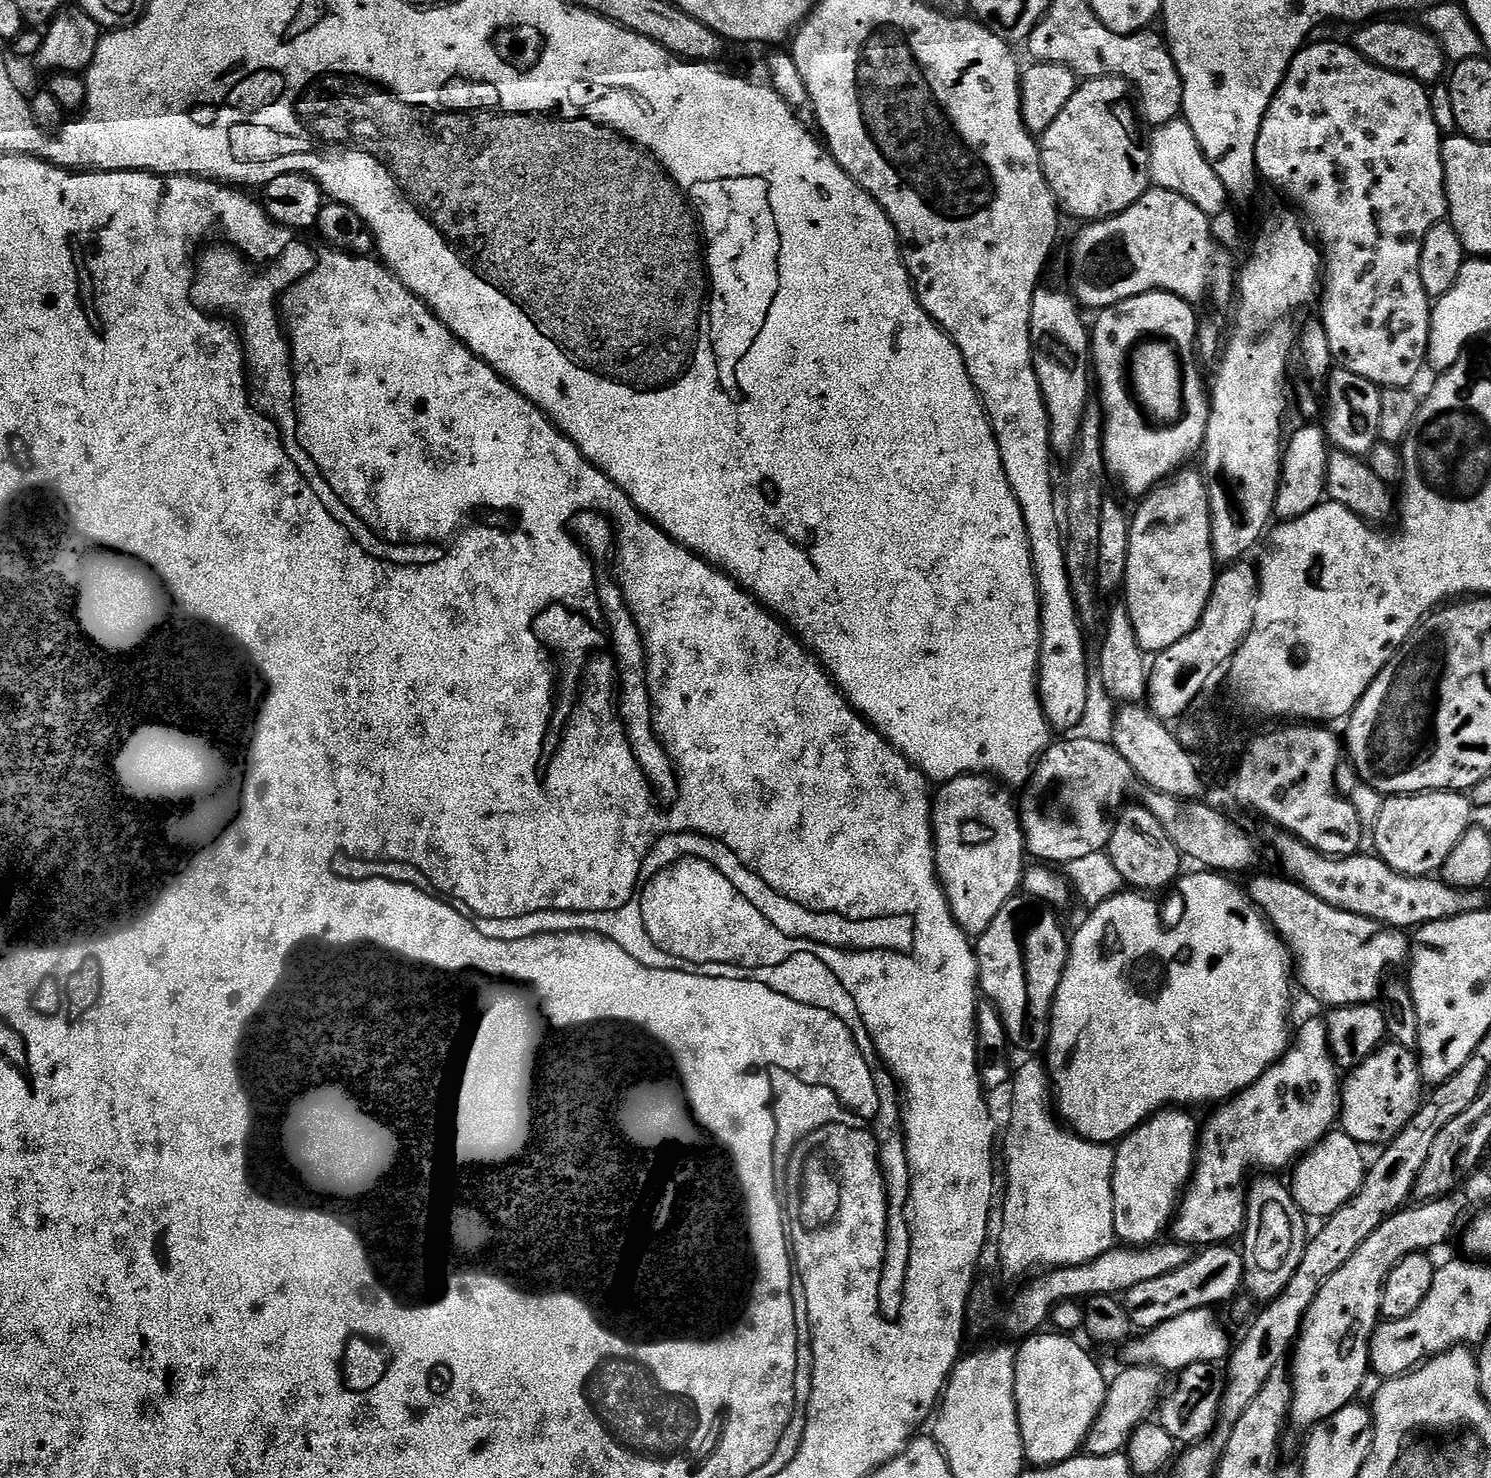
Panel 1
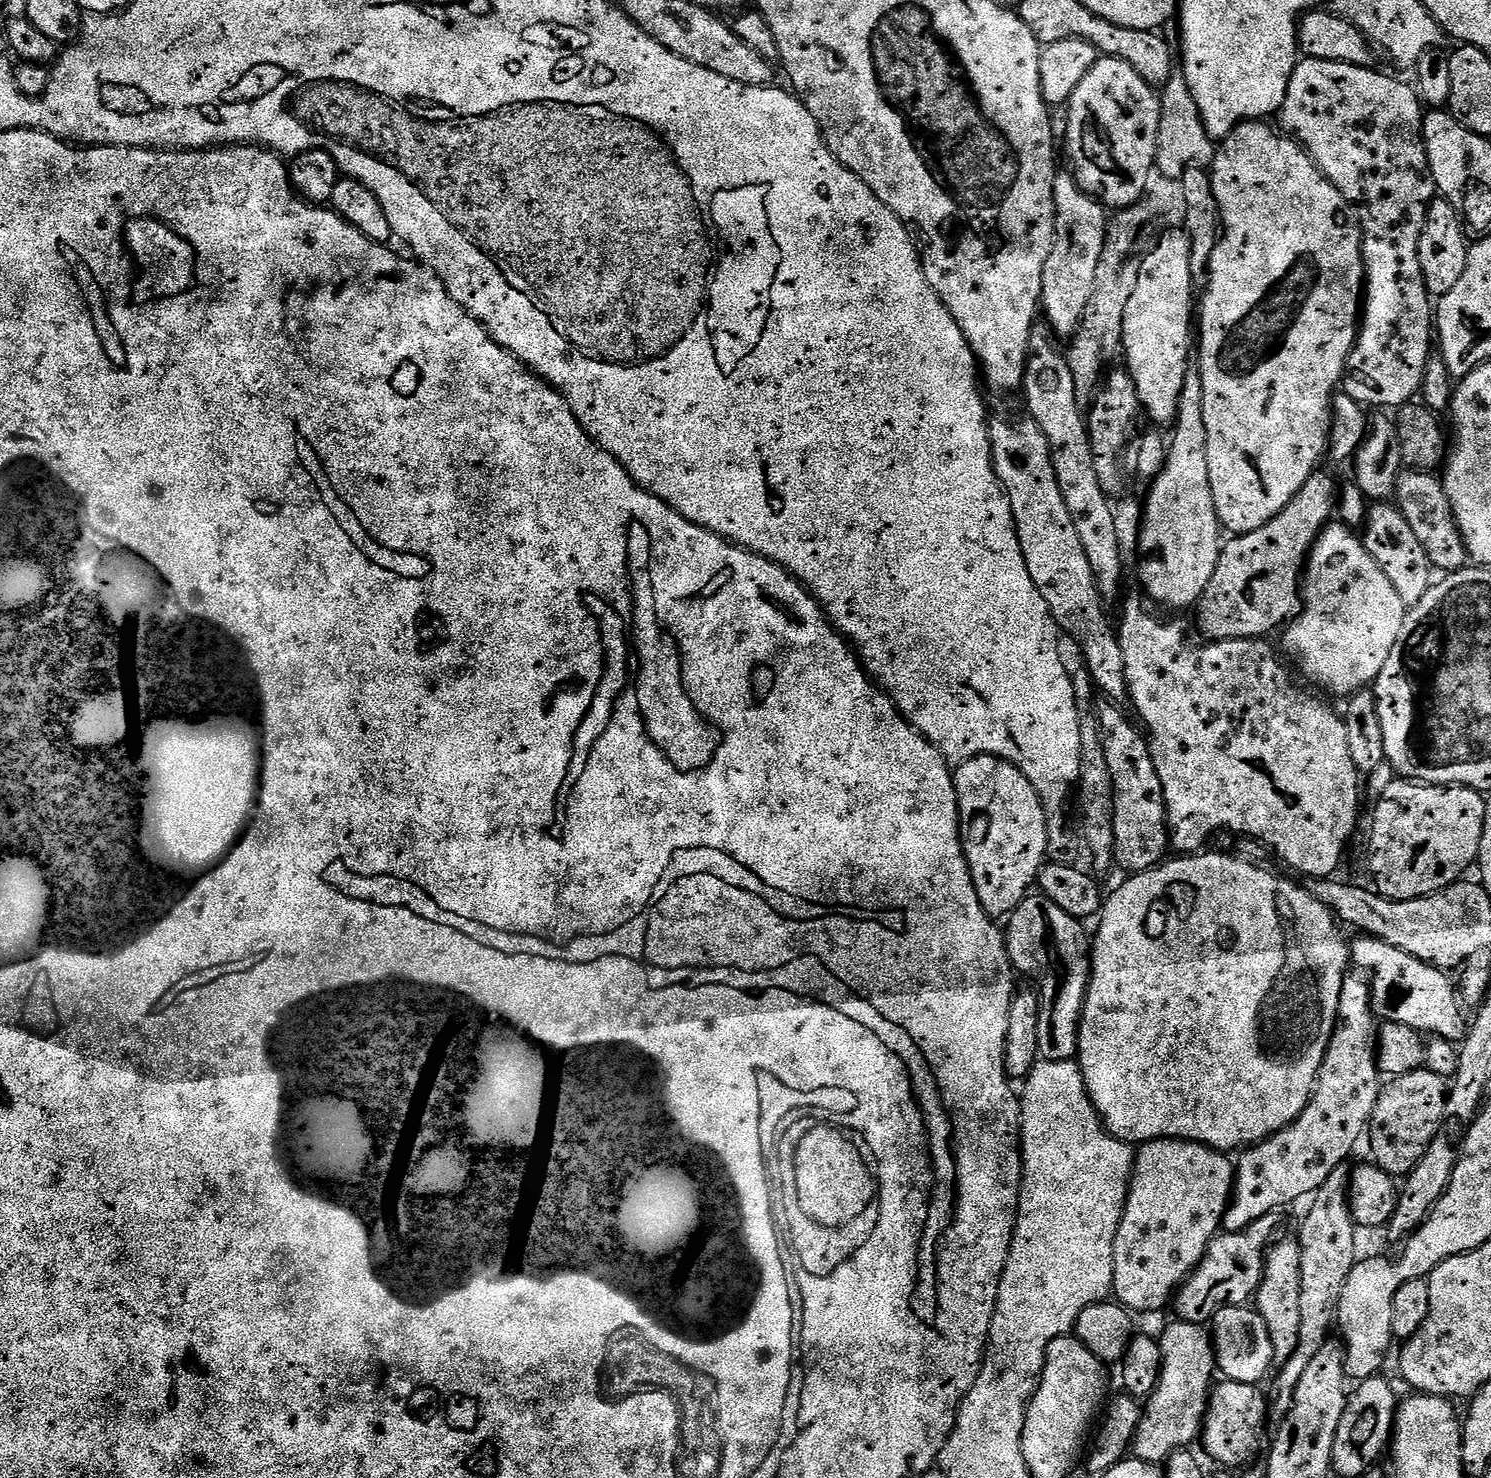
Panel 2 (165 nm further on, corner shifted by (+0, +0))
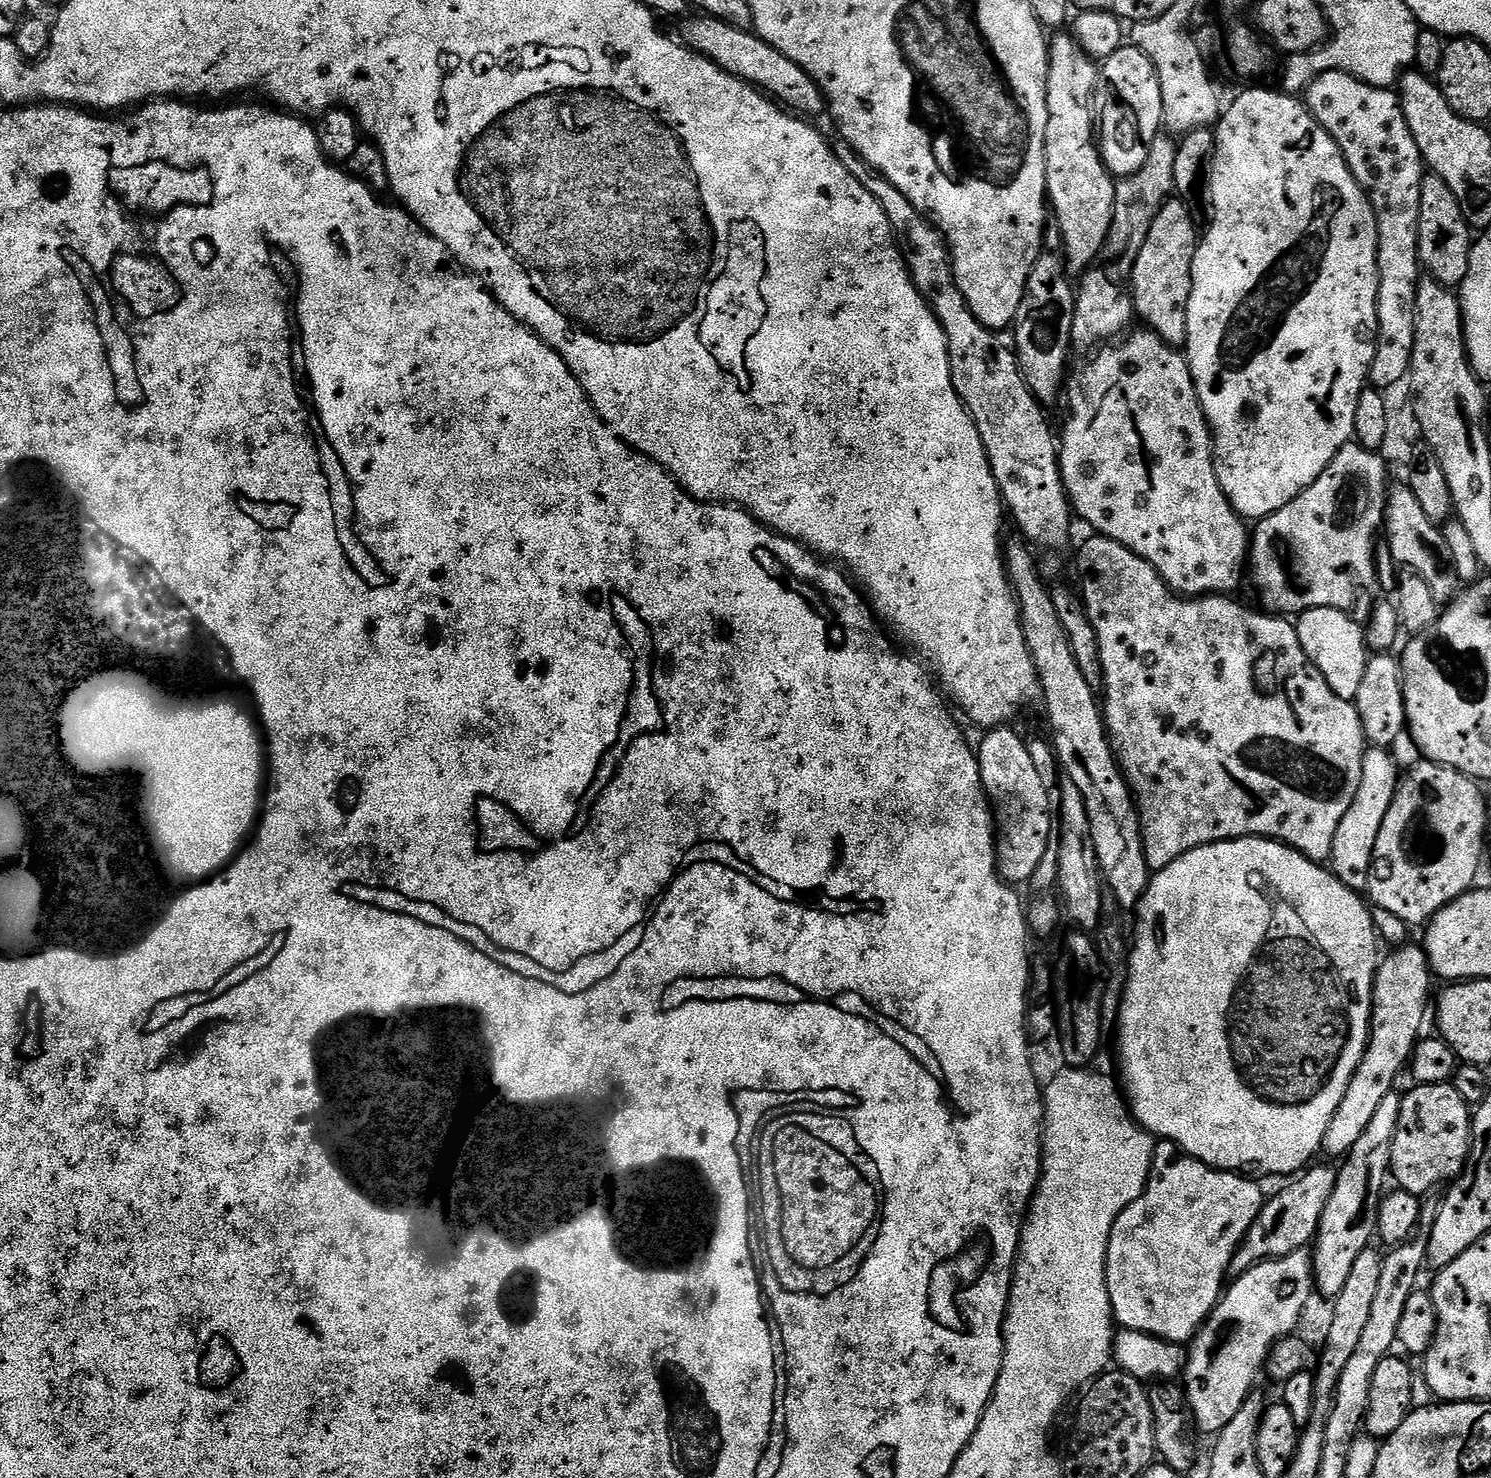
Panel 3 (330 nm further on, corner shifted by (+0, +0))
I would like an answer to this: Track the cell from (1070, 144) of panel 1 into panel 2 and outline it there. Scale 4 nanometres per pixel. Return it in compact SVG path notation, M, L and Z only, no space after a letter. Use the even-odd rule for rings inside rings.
M1101 55L1097 59L1096 65L1086 74L1086 78L1082 78L1082 82L1078 82L1078 90L1074 90L1074 94L1068 99L1066 111L1068 111L1068 129L1064 132L1064 140L1068 143L1068 160L1072 163L1070 171L1076 181L1080 183L1080 189L1086 194L1096 197L1108 210L1130 208L1133 204L1141 203L1145 199L1146 178L1149 177L1149 171L1156 167L1156 147L1158 146L1158 126L1160 125L1160 97L1157 89L1153 85L1147 84L1142 78L1142 74L1138 74L1138 70L1134 66L1130 66L1130 62L1122 62L1113 56Z

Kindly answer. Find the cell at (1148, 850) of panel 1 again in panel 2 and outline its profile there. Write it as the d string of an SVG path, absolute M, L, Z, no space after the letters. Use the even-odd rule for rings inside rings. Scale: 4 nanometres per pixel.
M1100 698L1095 701L1094 715L1102 738L1102 754L1106 754L1106 767L1113 783L1115 867L1135 874L1149 872L1157 864L1165 863L1170 852L1170 833L1162 778L1158 778L1152 748L1145 733L1135 723L1132 725L1120 708L1123 707L1119 703Z

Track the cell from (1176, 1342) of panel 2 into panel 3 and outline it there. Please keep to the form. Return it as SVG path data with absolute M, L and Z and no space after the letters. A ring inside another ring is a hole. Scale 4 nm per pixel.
M1301 1250L1277 1260L1264 1260L1261 1264L1254 1265L1250 1271L1239 1273L1235 1277L1236 1281L1233 1279L1227 1285L1216 1308L1209 1314L1187 1349L1188 1365L1184 1368L1182 1387L1195 1427L1197 1424L1204 1432L1218 1434L1228 1425L1230 1418L1234 1418L1234 1414L1242 1410L1253 1391L1252 1383L1255 1382L1256 1375L1259 1372L1261 1375L1262 1369L1267 1365L1272 1347L1285 1336L1297 1331L1300 1315L1303 1314L1308 1299L1314 1296L1312 1259L1307 1251Z

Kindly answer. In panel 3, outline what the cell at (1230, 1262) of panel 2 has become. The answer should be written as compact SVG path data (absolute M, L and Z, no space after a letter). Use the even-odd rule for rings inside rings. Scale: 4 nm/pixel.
M1309 1167L1303 1174L1297 1175L1293 1179L1297 1179L1293 1184L1286 1185L1273 1200L1271 1197L1265 1203L1264 1209L1260 1211L1258 1218L1244 1235L1240 1249L1234 1254L1231 1267L1233 1273L1248 1272L1254 1265L1261 1264L1264 1260L1277 1260L1307 1249L1315 1241L1326 1204L1334 1194L1337 1174L1335 1167L1316 1167Z

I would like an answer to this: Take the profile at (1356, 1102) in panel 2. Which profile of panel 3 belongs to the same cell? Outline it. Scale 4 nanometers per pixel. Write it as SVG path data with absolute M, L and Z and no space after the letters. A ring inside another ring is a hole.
M1397 947L1389 951L1388 957L1379 961L1376 969L1376 981L1372 991L1372 1022L1368 1033L1368 1048L1364 1052L1362 1062L1346 1090L1346 1098L1342 1098L1342 1106L1334 1114L1330 1126L1322 1141L1323 1151L1332 1156L1343 1158L1358 1142L1362 1130L1374 1118L1374 1110L1378 1110L1382 1098L1397 1087L1396 1075L1405 1071L1412 1059L1412 1052L1421 1039L1420 1027L1424 1024L1424 1011L1429 1011L1428 995L1432 992L1434 973L1428 965L1428 956L1423 947Z

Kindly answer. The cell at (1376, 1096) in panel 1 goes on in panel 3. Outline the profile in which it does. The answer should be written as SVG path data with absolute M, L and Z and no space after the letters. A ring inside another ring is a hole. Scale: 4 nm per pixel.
M1455 1083L1416 1084L1408 1093L1405 1091L1398 1110L1398 1130L1390 1146L1390 1176L1393 1181L1396 1179L1395 1187L1424 1198L1435 1184L1459 1181L1465 1175L1464 1163L1469 1163L1472 1151L1472 1117L1470 1105L1458 1094Z

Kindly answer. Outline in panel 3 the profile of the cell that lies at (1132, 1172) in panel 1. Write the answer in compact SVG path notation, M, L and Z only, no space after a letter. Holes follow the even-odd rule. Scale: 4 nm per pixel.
M1157 1143L1156 1153L1152 1159L1152 1169L1148 1175L1148 1184L1144 1188L1143 1194L1134 1202L1130 1202L1130 1206L1126 1206L1126 1210L1122 1210L1122 1214L1118 1214L1108 1243L1108 1261L1104 1273L1108 1279L1112 1314L1115 1323L1120 1328L1145 1332L1151 1336L1169 1340L1172 1344L1187 1345L1195 1337L1209 1314L1216 1308L1216 1303L1220 1301L1221 1295L1226 1288L1226 1281L1230 1276L1234 1254L1240 1249L1240 1243L1244 1241L1244 1235L1250 1230L1250 1226L1258 1218L1258 1214L1264 1209L1266 1203L1266 1195L1264 1196L1263 1190L1254 1181L1247 1180L1246 1177L1247 1175L1244 1174L1222 1172L1219 1168L1211 1168L1209 1164L1203 1164L1201 1160L1195 1160L1193 1156L1183 1155L1174 1144Z

